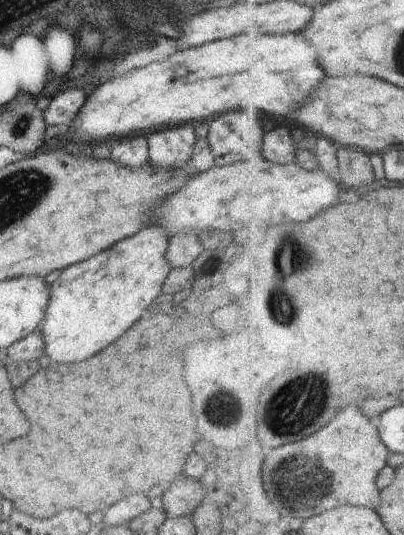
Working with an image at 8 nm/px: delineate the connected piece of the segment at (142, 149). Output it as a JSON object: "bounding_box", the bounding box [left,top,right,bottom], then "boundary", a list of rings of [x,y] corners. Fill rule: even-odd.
{"bounding_box":[110,135,149,167],"boundary":[[[145,135],[115,139],[110,157],[123,167],[141,167],[149,162],[149,148]]]}

